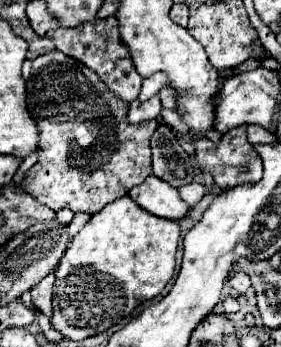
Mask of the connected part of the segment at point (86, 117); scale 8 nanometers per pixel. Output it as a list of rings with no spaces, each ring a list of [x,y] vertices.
[[[56,51],[38,57],[32,63],[32,75],[26,81],[26,103],[32,119],[38,123],[40,139],[38,149],[42,151],[38,163],[26,171],[20,187],[30,193],[38,203],[60,209],[70,207],[74,213],[98,213],[106,203],[124,197],[132,187],[140,185],[150,171],[150,139],[158,129],[158,121],[142,121],[132,125],[128,121],[128,101],[116,97],[106,83],[80,61]]]

